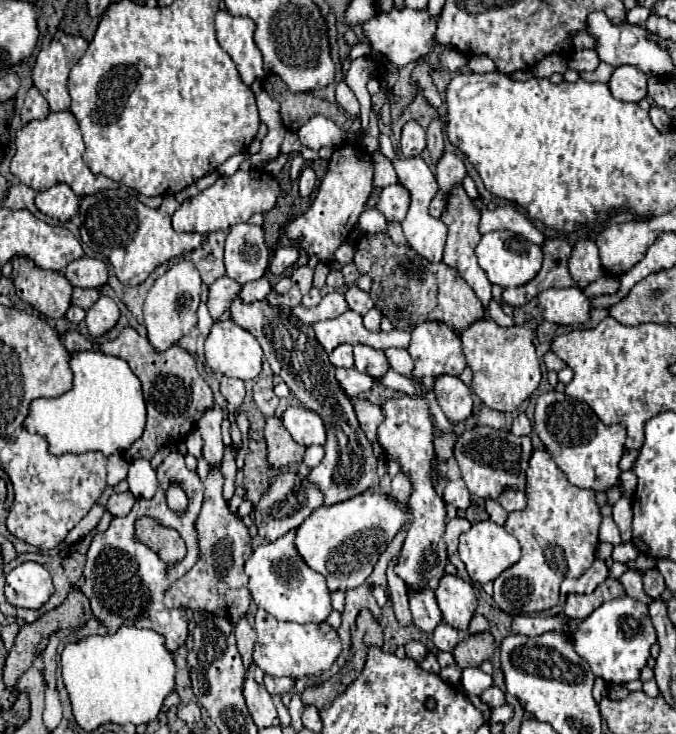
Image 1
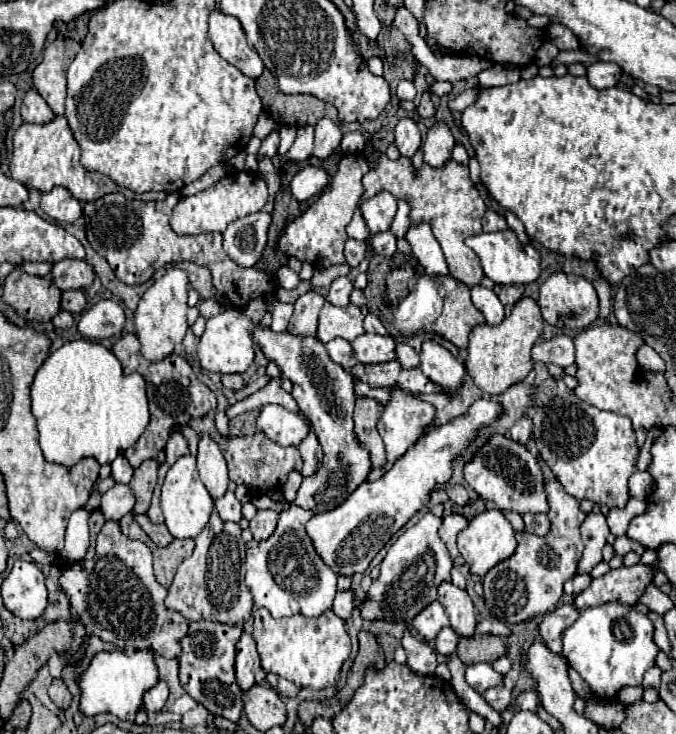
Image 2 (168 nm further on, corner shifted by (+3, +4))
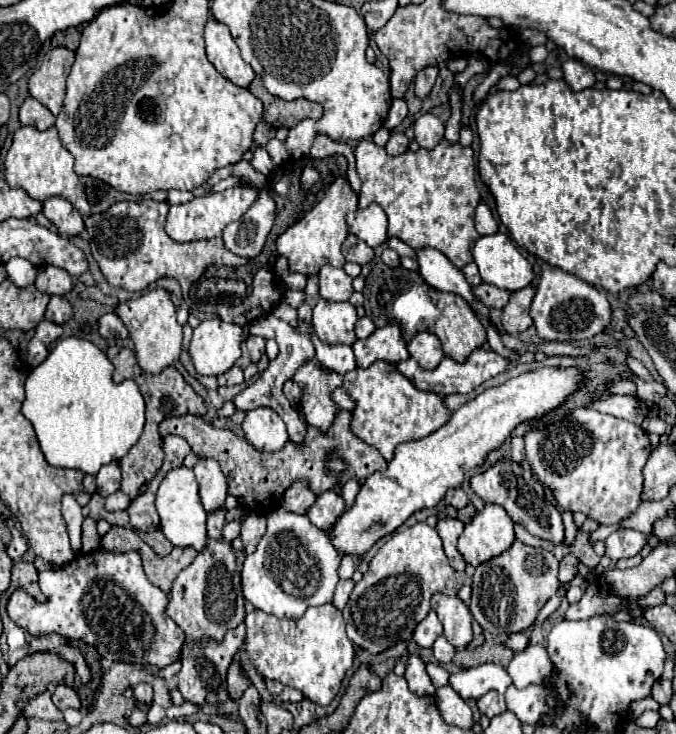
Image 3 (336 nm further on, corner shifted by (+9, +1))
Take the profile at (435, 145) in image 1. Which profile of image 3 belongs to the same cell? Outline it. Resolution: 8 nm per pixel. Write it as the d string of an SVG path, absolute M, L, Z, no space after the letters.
M425 66L423 70L419 70L417 78L415 78L415 94L419 98L425 98L431 92L437 76L439 76L439 68L437 66Z

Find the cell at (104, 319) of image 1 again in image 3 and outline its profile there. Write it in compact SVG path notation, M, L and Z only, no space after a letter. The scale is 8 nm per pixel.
M109 312L109 314L103 314L99 318L99 334L103 338L115 338L115 340L125 340L129 336L125 324L121 322L121 318L117 318L117 314Z

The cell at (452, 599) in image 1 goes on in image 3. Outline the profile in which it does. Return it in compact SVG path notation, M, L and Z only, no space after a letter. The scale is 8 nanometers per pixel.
M435 594L433 596L433 610L439 616L439 622L443 624L445 638L455 646L455 648L465 648L473 640L471 632L471 614L469 608L463 600L457 596L445 596L445 594Z

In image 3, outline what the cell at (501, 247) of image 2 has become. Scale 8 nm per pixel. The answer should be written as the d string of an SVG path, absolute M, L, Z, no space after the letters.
M501 232L481 236L473 246L473 258L483 282L509 292L529 286L535 278L529 260L517 250L513 240Z

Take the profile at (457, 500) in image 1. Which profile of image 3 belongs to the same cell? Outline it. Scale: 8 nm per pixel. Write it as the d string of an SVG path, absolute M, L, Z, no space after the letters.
M451 488L451 490L447 492L445 500L447 500L447 504L451 504L453 508L463 508L463 506L469 504L469 498L467 498L467 494L465 494L463 488Z

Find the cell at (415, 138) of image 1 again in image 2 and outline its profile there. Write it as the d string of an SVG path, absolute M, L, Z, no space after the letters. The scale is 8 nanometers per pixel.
M405 117L395 127L395 145L403 157L411 157L421 147L421 133L411 117Z

